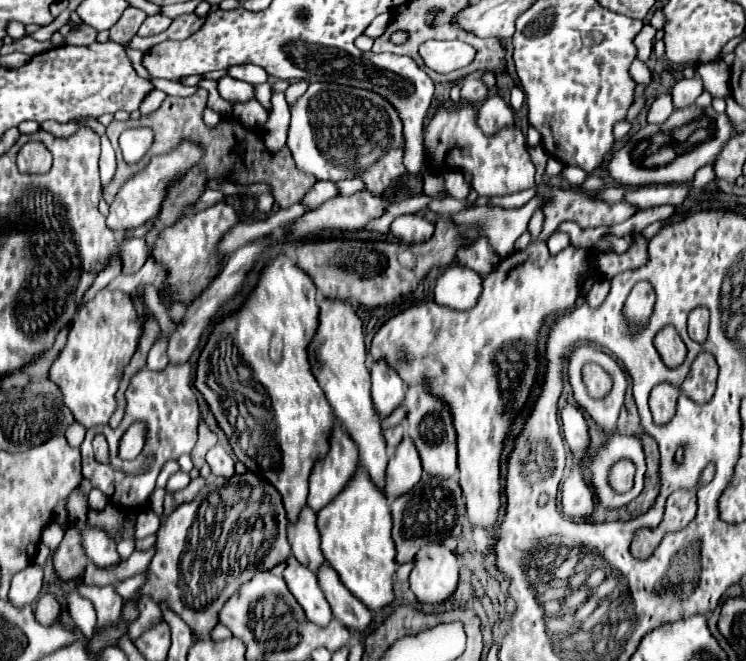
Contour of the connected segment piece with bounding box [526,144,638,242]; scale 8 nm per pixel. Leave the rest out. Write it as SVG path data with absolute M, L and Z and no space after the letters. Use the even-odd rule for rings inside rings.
M526 144L526 148L532 158L532 162L536 167L535 185L537 188L538 198L542 198L542 202L546 204L546 210L544 210L544 228L540 232L540 236L536 238L538 242L546 242L550 238L550 234L558 228L558 224L562 224L564 220L572 220L572 222L578 222L582 228L594 228L594 226L610 226L610 224L620 224L624 220L628 220L630 216L634 216L638 212L638 208L630 206L628 202L620 202L620 204L610 204L606 200L600 200L596 198L596 194L592 196L590 192L580 192L577 190L563 190L557 186L552 186L543 181L543 172L545 171L546 164L550 155L543 146L536 146L532 148Z

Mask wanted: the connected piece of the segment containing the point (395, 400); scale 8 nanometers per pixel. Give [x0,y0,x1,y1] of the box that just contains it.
[370,360,406,418]

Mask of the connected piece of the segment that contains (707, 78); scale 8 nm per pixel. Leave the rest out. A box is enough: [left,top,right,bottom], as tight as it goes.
[698,60,730,98]

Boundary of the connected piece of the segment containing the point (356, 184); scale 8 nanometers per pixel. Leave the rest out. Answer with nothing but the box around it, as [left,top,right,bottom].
[336,180,364,194]

